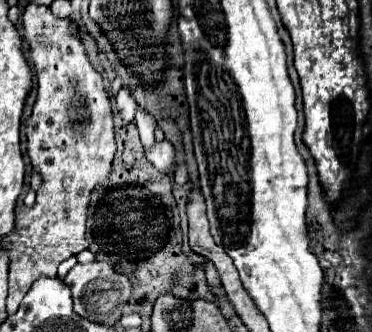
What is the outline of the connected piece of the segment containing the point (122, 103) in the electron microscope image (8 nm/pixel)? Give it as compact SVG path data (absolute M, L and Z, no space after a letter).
M129 87L119 89L119 93L117 93L117 107L119 107L119 115L121 115L121 119L123 119L125 123L131 123L139 105L137 105L137 101L133 99Z

